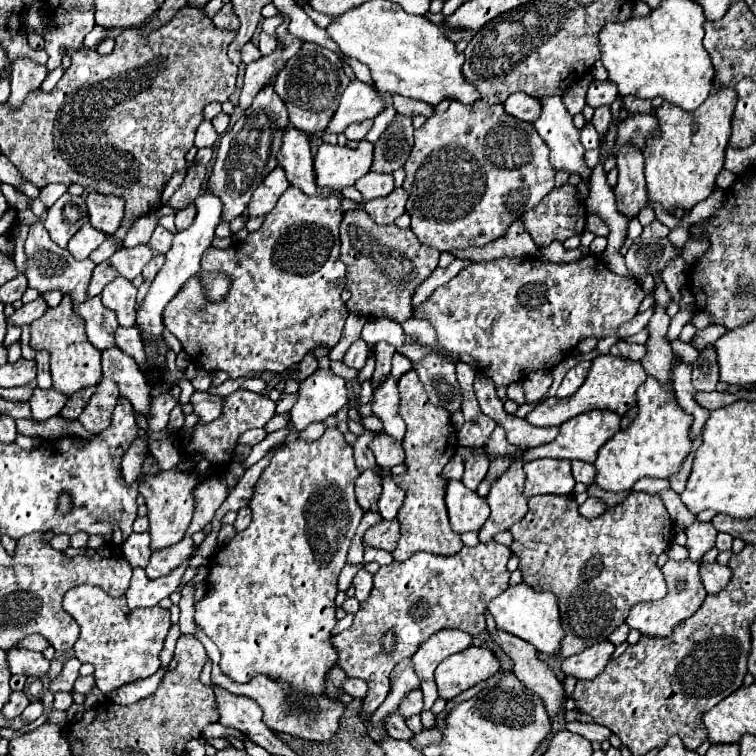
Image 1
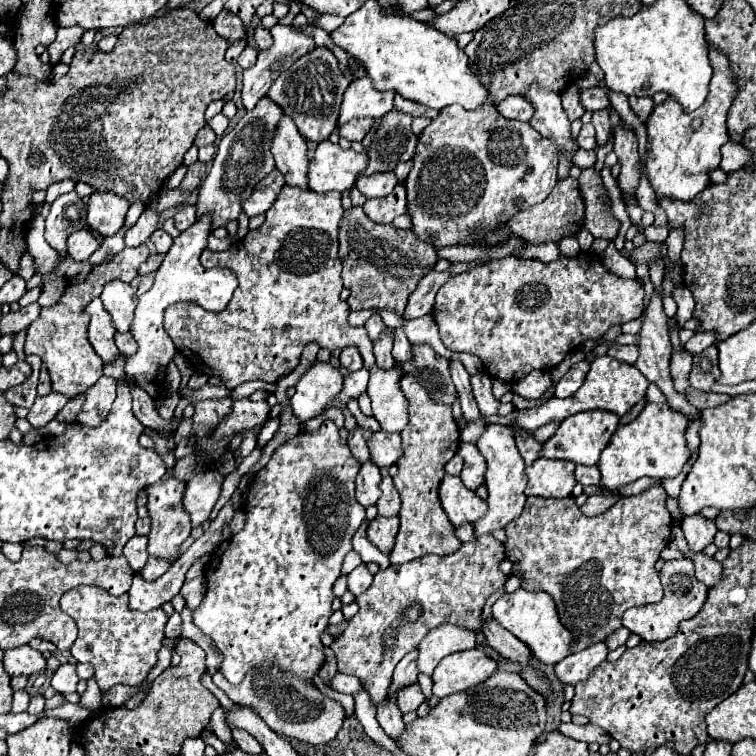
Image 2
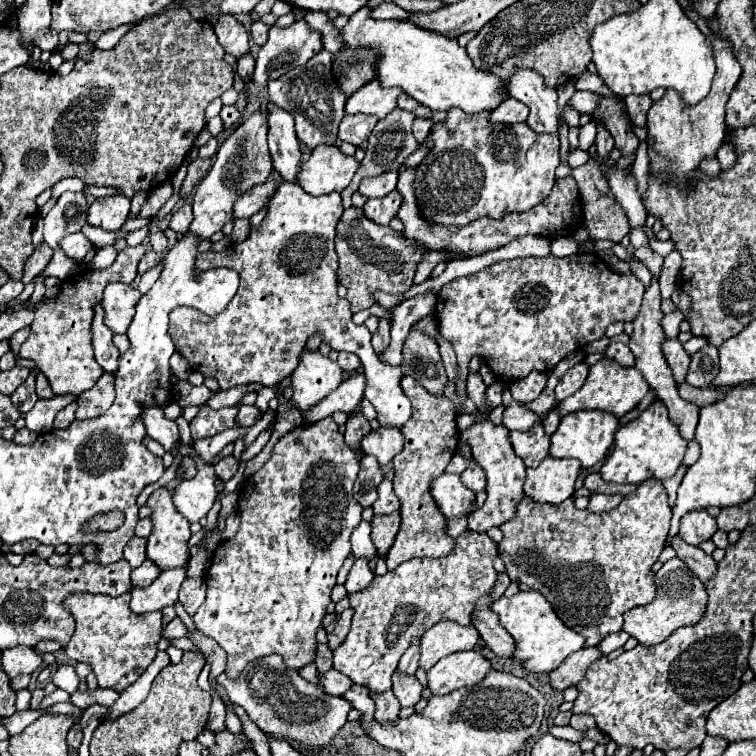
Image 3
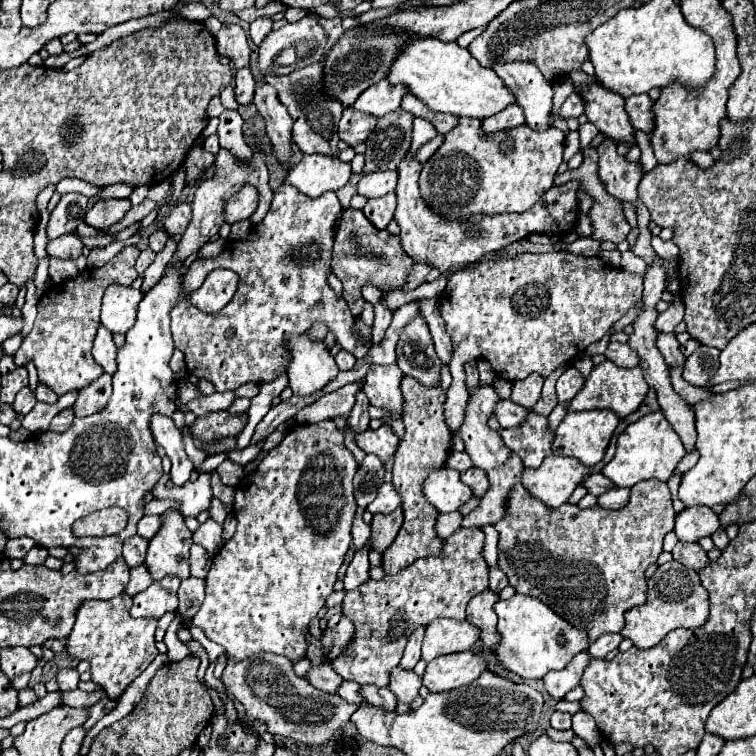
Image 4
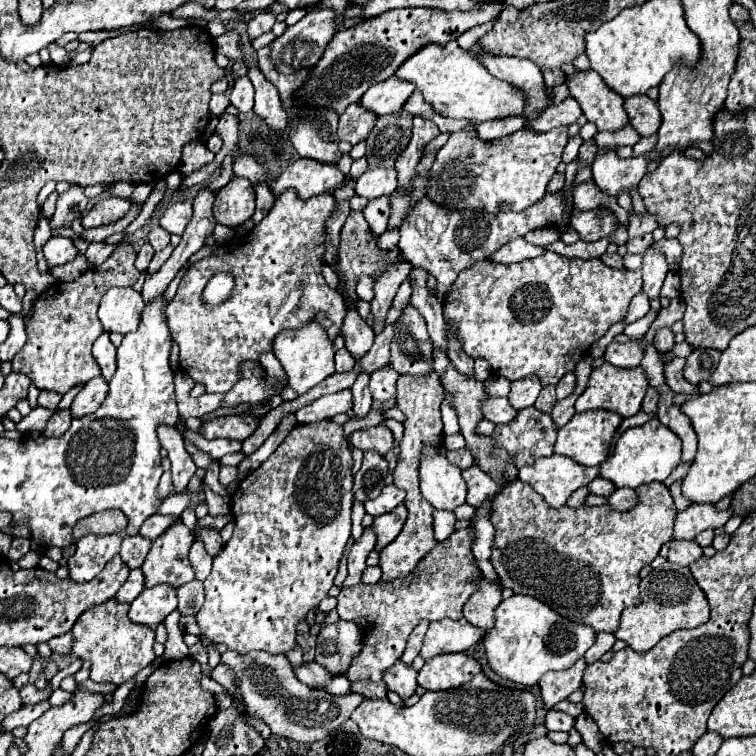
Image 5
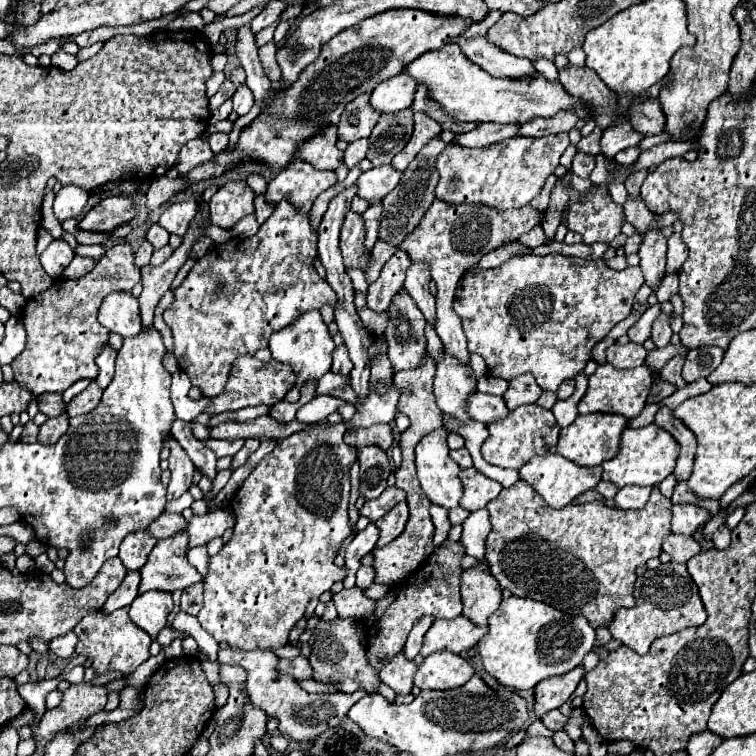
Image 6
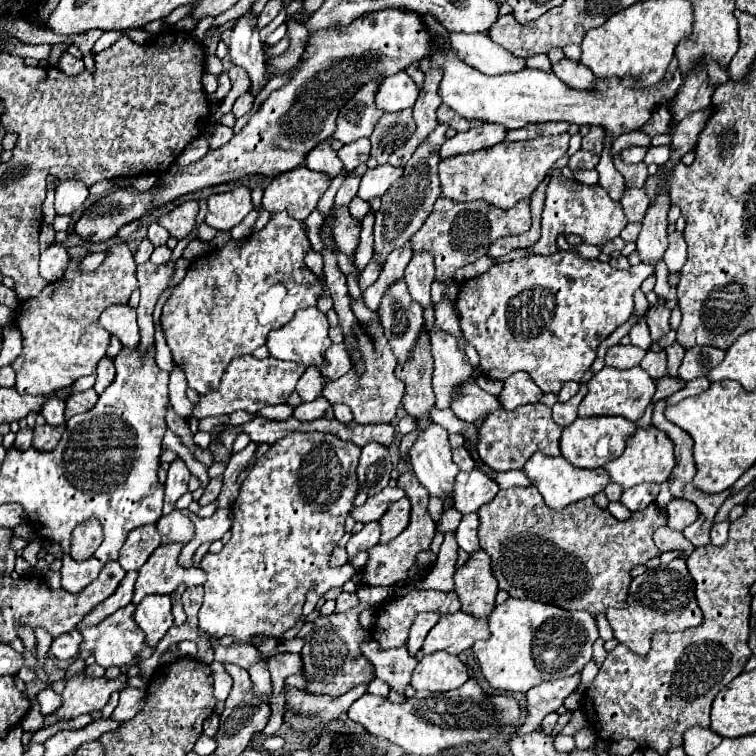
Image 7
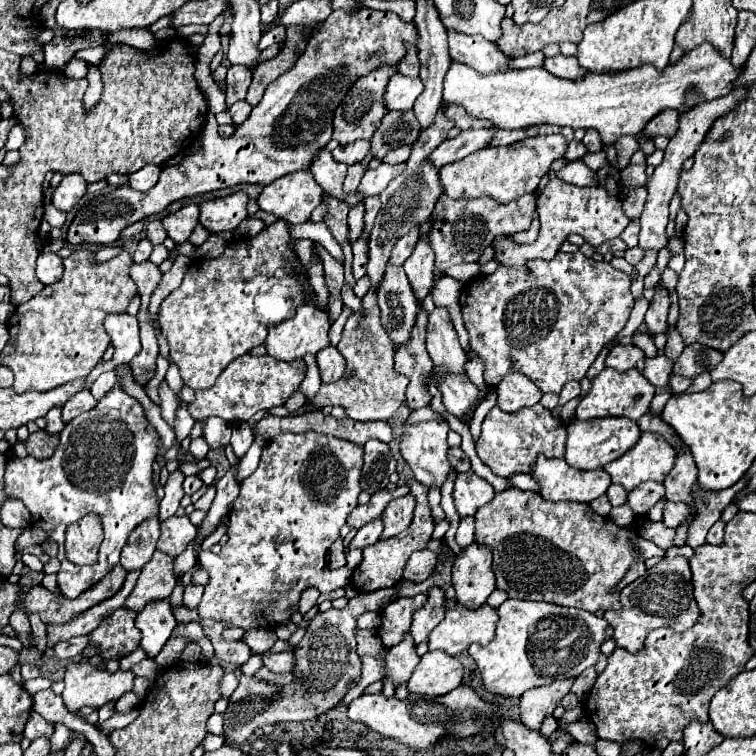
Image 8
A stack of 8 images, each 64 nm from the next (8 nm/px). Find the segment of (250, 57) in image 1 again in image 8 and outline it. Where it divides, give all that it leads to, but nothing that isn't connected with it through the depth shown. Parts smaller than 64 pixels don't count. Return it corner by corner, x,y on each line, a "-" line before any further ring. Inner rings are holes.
246,100
232,104
232,106
228,108
228,112
230,112
230,116
232,116
234,126
240,126
240,124
250,116
250,110
252,110
252,108
248,108
248,102
246,102

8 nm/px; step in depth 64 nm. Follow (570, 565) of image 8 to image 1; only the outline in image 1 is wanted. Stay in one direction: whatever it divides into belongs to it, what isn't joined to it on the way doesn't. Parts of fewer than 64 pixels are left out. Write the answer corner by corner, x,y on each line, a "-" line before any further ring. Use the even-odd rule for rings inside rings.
632,492
632,494
626,496
626,500
622,500
620,504
616,504
612,508
608,508
604,514
600,514
598,518
592,518
592,520
580,516
580,512
576,508
576,498
572,494
568,494
568,496
532,496
528,500
528,514
520,522
510,526
510,534
514,538
512,544
510,544
510,550
512,550
512,554
516,554
520,558
518,568
522,572
524,584
528,584
532,588
538,588
538,590
544,590
544,592
552,592
552,594
558,596
558,606
560,606
560,616
562,616
562,628
566,630
566,638
562,642
562,652
560,652
562,658
568,658
572,654
580,654
588,646
606,640
608,634
612,634
620,624
624,624
624,620
626,620
626,616
628,616
628,612
630,612
630,608
634,604
638,604
638,602
650,602
650,600
660,600
660,598
666,596
666,584
664,584
660,568
656,566
656,560
658,560
658,556
672,542
672,520
670,520
670,516
668,516
668,512
666,512
666,508
664,508
664,504
662,504
658,494

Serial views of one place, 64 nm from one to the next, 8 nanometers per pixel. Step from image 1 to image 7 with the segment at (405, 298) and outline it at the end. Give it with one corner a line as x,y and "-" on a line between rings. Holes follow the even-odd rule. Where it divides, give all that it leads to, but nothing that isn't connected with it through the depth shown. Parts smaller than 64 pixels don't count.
342,206
334,212
334,218
332,218
330,226
332,226
332,234
336,238
336,246
348,258
352,258
354,250
356,250
356,244
358,244
358,236
360,236
360,224
350,216
348,208

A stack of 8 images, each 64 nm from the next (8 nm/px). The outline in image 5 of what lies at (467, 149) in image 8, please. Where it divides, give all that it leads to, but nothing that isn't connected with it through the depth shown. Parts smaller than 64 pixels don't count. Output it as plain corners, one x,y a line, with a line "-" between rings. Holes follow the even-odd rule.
514,118
488,120
484,124
476,124
474,134
476,134
478,140
492,142
492,140
498,140
498,138
504,138
504,136
510,136
510,134
518,132
522,126
524,126
524,120
514,120

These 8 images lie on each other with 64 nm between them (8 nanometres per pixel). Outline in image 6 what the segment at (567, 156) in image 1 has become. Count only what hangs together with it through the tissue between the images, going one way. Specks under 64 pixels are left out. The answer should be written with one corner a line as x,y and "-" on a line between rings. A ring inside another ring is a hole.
456,36
454,42
460,46
462,54
470,62
478,64
490,76
516,78
516,76
528,76
536,72
532,62
528,62
526,58
516,58
514,54
508,54
502,48
496,48
484,36
474,36
470,40
466,40
464,36

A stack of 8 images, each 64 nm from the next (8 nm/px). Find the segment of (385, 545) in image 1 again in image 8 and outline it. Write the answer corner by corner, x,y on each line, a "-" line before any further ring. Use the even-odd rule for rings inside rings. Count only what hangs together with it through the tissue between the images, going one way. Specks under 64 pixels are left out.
406,494
400,500
392,500
386,510
382,512
382,520
384,520
384,532
382,538
392,538
396,534
400,534
402,530
406,530
412,522
412,512
414,512
414,496

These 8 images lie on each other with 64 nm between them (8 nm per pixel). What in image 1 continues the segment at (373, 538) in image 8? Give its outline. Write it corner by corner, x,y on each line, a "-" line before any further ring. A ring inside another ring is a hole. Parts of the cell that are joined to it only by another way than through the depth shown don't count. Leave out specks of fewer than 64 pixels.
360,568
360,570
354,574
354,578
352,578
352,586
354,586
354,590
356,590
354,596
356,596
360,602
364,602
364,600
368,598
368,592
372,590
372,574
366,572
364,568

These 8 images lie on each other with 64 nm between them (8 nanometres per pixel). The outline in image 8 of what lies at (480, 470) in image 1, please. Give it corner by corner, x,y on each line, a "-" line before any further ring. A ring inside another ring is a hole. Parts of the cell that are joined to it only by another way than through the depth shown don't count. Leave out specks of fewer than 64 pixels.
472,470
456,476
454,506
462,518
474,516
480,506
488,504
494,498
494,494
494,488
484,478
476,476

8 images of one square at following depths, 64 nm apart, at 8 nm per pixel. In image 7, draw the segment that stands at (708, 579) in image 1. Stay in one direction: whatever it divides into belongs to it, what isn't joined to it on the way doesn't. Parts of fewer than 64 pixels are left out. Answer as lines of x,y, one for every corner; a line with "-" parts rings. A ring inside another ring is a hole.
660,526
660,528
654,532
652,540
656,542
656,546
658,546
662,552
666,552
666,550
682,550
682,552
684,552
682,558
686,558
686,556
694,550
694,546
688,544
688,540
684,540
682,532
670,530
668,526

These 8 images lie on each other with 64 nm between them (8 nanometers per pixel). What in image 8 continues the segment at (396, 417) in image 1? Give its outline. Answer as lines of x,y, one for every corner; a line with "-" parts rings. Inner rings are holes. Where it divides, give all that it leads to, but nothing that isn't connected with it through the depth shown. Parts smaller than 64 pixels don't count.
278,220
272,226
264,228
252,240
234,240
226,252
216,260
198,260
190,264
182,284
162,302
160,308
160,328
170,344
170,358
178,366
180,376
186,386
192,390
210,388
220,372
238,356
248,354
254,346
266,340
266,328
280,324
294,316
296,306
306,304
308,296
302,290
302,280
294,272
294,266
300,264
296,254
290,248
288,222

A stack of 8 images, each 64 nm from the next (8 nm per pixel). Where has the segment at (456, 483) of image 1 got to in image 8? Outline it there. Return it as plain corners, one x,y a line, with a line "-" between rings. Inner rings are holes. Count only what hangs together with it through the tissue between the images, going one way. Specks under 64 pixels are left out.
438,420
404,426
400,454
424,486
442,486
452,466
448,464
446,434
448,424

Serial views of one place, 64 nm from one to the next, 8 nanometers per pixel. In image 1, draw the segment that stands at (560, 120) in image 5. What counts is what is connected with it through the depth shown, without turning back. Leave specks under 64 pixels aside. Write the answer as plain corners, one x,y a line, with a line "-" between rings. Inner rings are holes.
594,80
586,92
586,104
592,108
610,106
616,100
616,96
618,96
616,86
610,80
604,80
604,82

